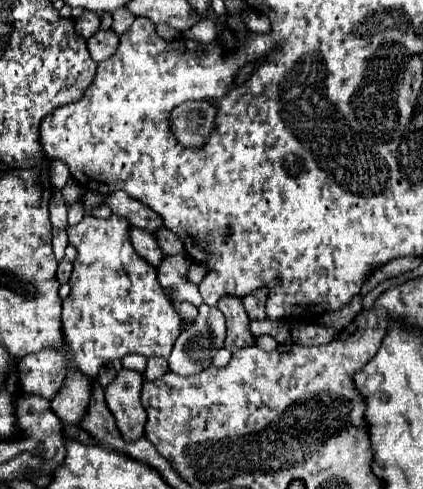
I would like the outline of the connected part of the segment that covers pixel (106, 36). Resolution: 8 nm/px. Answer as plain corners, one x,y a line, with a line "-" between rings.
99,30
87,42
89,42
91,58
95,62
103,62
103,60
111,58
111,54
115,54
115,50
119,48
119,36
113,30

